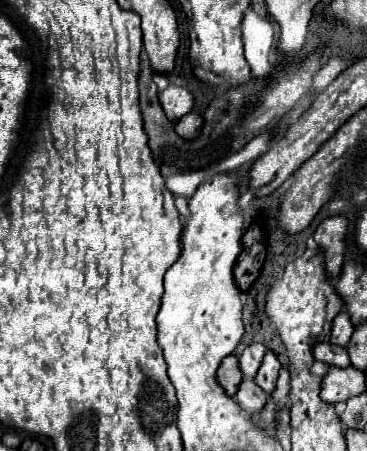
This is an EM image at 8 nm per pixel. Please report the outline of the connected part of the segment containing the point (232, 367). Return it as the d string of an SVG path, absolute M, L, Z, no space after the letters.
M235 355L225 357L225 359L221 361L221 367L217 369L217 383L221 383L221 387L225 389L225 393L227 393L229 397L233 397L233 395L237 393L237 387L239 387L239 383L241 383L241 379L243 379L243 375L241 375L241 371L239 371L239 367L237 367Z

